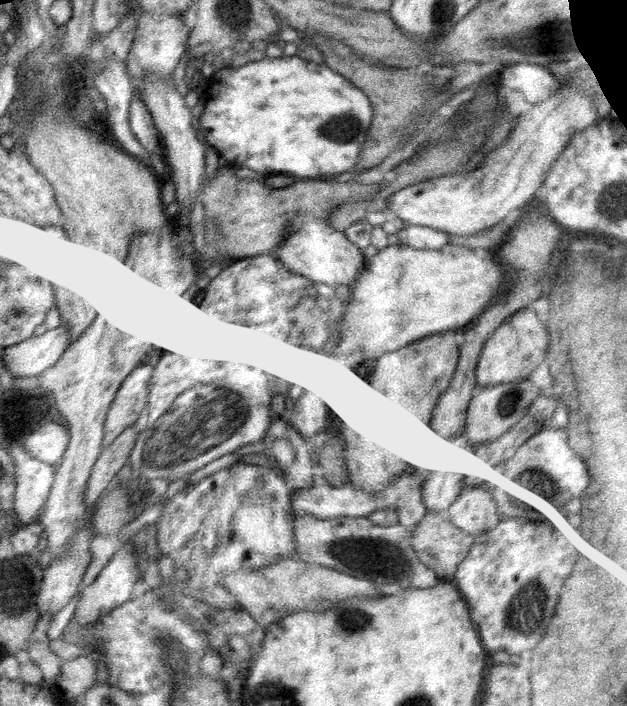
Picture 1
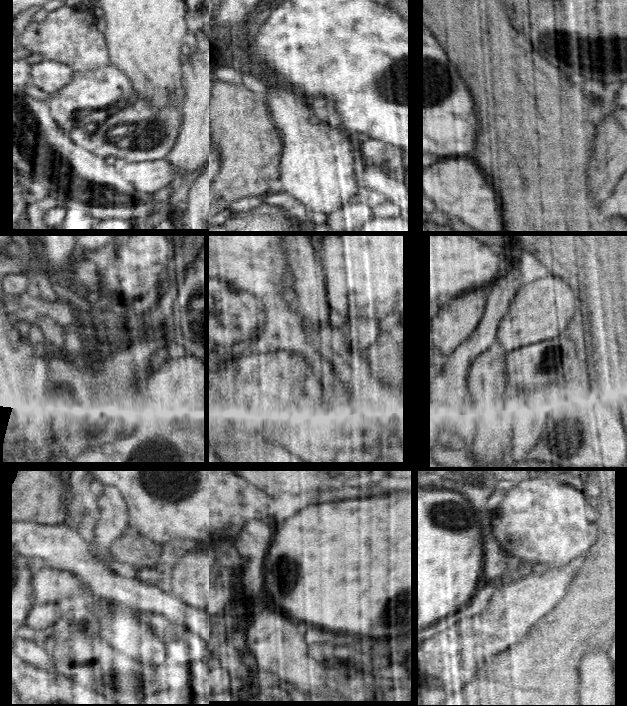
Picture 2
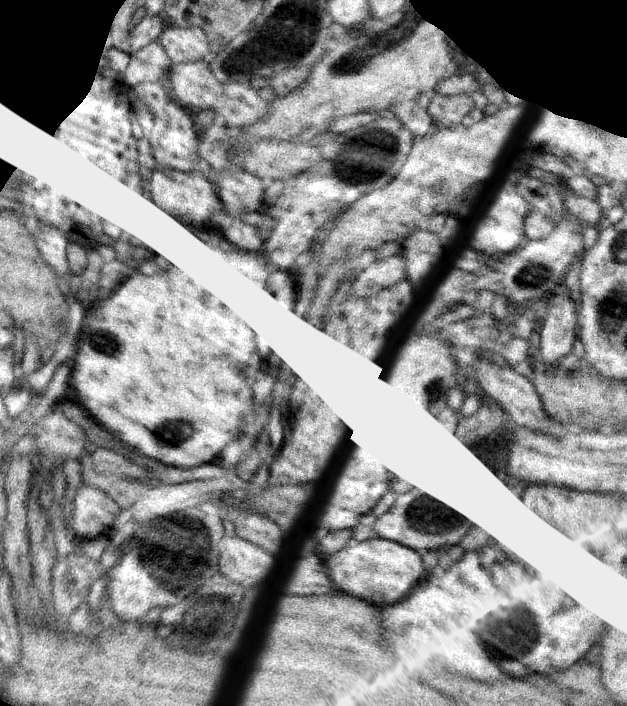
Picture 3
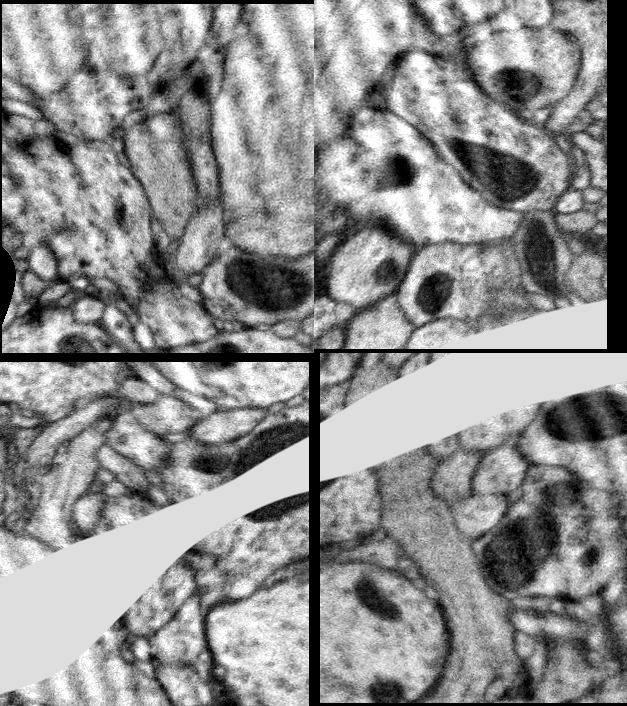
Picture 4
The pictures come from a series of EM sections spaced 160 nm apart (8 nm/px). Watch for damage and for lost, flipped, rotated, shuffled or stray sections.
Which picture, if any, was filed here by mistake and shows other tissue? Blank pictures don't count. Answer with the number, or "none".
none

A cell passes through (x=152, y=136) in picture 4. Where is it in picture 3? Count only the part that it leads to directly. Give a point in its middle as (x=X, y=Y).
(x=573, y=391)

